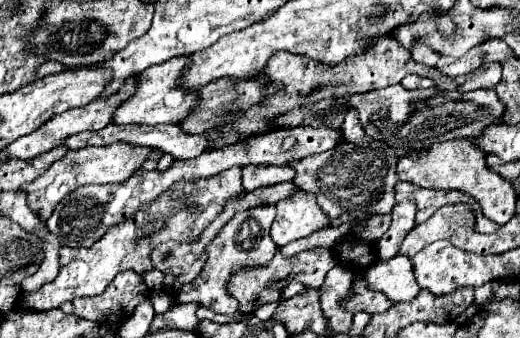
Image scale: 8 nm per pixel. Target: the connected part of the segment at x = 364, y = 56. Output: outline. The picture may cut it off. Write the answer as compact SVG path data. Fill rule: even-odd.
M384 35L384 39L376 39L374 43L364 47L364 51L360 55L352 55L352 57L344 59L338 65L322 65L322 63L316 63L314 59L308 59L306 55L292 55L290 51L276 51L272 55L272 59L268 61L268 65L264 67L264 71L266 71L268 79L274 83L274 87L270 87L270 97L264 103L254 105L252 109L248 109L244 113L244 117L236 119L232 125L220 125L220 127L210 129L208 135L218 141L218 147L224 145L224 143L236 143L236 141L244 139L244 135L248 137L248 135L268 131L268 121L272 121L272 125L274 125L272 129L296 127L296 125L314 125L314 127L328 125L328 127L340 129L342 127L340 119L344 117L342 113L336 119L328 119L324 123L314 119L314 113L322 111L322 109L328 109L332 105L340 107L346 101L344 97L350 97L354 93L366 93L366 91L372 91L372 89L382 89L382 87L388 87L388 85L396 85L408 73L430 77L430 79L434 79L436 87L444 87L446 91L464 93L464 91L472 91L472 89L492 89L492 87L496 87L496 83L500 81L502 67L500 67L500 63L488 63L488 65L482 65L482 67L478 67L476 71L472 71L468 75L448 77L448 75L438 73L436 67L418 65L410 57L410 53L404 47L400 47L400 43L396 43L392 37Z

